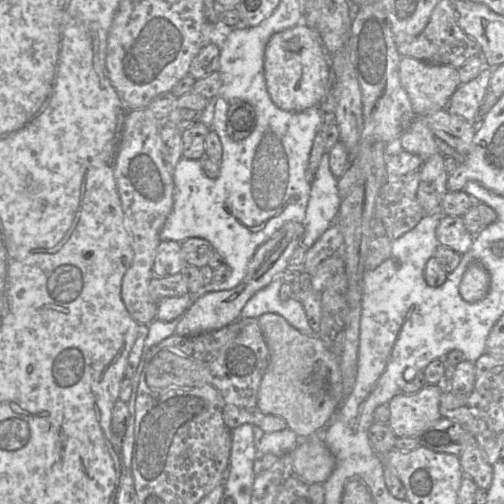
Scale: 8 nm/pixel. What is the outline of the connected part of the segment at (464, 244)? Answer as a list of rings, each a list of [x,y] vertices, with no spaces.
[[[442,216],[436,229],[439,245],[464,255],[473,243],[474,236],[465,229],[462,217]]]

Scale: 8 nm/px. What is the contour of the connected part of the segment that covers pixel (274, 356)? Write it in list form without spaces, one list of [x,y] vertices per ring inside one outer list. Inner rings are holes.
[[[265,313],[257,320],[269,349],[269,364],[258,389],[259,410],[265,415],[283,418],[300,440],[313,434],[323,436],[324,428],[343,401],[339,356],[334,355],[317,335],[308,337],[302,334],[278,314]]]

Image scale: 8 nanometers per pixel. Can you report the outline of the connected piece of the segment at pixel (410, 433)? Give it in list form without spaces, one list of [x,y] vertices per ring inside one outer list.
[[[426,385],[419,392],[406,395],[398,393],[389,402],[390,419],[388,425],[397,437],[416,437],[442,418],[440,412],[440,397],[444,391],[443,386]]]

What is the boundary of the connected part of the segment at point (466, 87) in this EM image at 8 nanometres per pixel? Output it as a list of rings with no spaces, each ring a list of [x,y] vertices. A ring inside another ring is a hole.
[[[484,67],[473,80],[458,86],[447,109],[471,123],[481,122],[480,110],[485,99],[491,78],[491,68]]]

